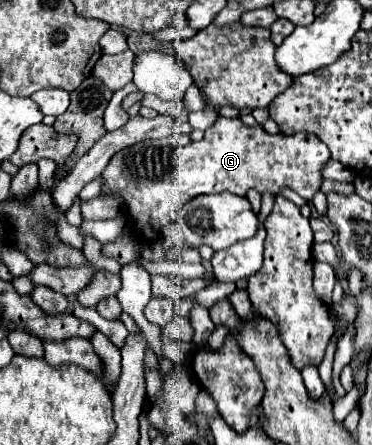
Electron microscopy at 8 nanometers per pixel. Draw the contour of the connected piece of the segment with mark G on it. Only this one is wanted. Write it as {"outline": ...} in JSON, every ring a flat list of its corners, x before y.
{"outline":[[219,115,201,141,185,147,173,147,169,139,137,143,119,151,101,177,105,181,103,193,123,195,139,237,155,241,161,227,177,219,165,215,173,215,175,209,179,213,183,203,197,195,231,191,243,197,251,187,259,193,271,191,279,195,281,187,291,187,311,201,323,183,323,167,329,159,327,145,313,133,271,135,261,125,249,127,239,117,229,119]]}

